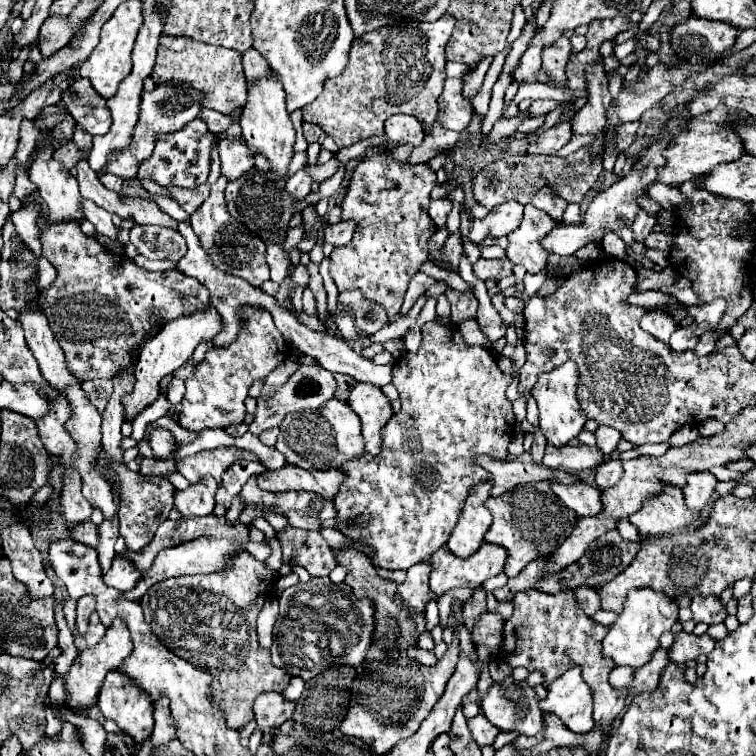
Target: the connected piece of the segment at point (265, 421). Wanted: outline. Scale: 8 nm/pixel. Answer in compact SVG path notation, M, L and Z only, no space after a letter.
M307 364L301 366L283 386L263 386L263 394L257 398L257 412L255 412L255 420L249 424L249 432L253 434L261 434L263 430L271 428L271 426L279 426L285 418L285 414L289 412L297 412L297 410L307 410L307 408L319 408L323 406L327 400L335 398L337 392L337 380L333 376L333 372L325 370L321 364Z

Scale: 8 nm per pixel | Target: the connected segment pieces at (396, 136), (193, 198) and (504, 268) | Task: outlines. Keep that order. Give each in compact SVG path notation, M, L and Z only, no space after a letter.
M395 114L395 116L391 116L385 122L385 134L395 144L411 142L411 144L419 146L421 140L423 140L421 124L415 120L415 116L407 116L407 114Z
M201 184L195 190L185 190L185 188L169 188L171 198L183 206L187 214L193 214L209 196L209 184Z
M481 258L473 264L473 272L477 278L481 280L495 280L499 282L501 278L505 276L511 276L513 274L513 262L507 260L507 258L501 258L501 260L487 260L487 258Z

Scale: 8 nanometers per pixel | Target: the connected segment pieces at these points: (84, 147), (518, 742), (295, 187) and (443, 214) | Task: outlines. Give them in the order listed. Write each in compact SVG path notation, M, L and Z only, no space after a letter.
M77 128L75 134L73 134L73 142L75 142L77 148L79 148L81 152L85 152L85 154L91 152L91 140L93 140L93 138L91 138L87 132L83 132L81 128Z
M543 726L543 730L539 732L539 736L531 736L531 738L527 738L527 736L517 736L513 744L515 744L519 750L525 750L525 748L531 748L531 746L535 746L537 742L541 742L541 740L543 740L543 734L545 734L545 726Z
M299 170L297 174L293 174L291 178L287 178L287 192L291 194L291 198L295 202L301 202L309 196L311 192L311 178L305 174L305 170Z
M431 200L429 216L437 224L437 228L445 228L445 220L447 220L447 214L451 212L451 208L453 208L451 200Z

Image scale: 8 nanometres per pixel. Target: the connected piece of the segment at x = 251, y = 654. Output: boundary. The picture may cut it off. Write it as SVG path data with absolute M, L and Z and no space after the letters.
M243 552L237 556L229 572L193 576L193 578L167 578L155 584L153 588L149 588L145 596L141 598L145 620L153 628L155 636L171 652L179 654L183 660L191 664L197 664L197 668L203 668L205 672L213 676L213 696L217 704L223 706L227 714L227 722L235 730L241 730L245 724L253 720L253 702L261 692L267 692L267 690L283 692L283 688L291 680L289 672L283 672L281 668L275 668L271 664L269 650L261 648L257 640L257 628L255 628L257 614L261 612L263 604L271 596L277 578L279 574L275 570L269 570L265 562L259 562L249 552Z

